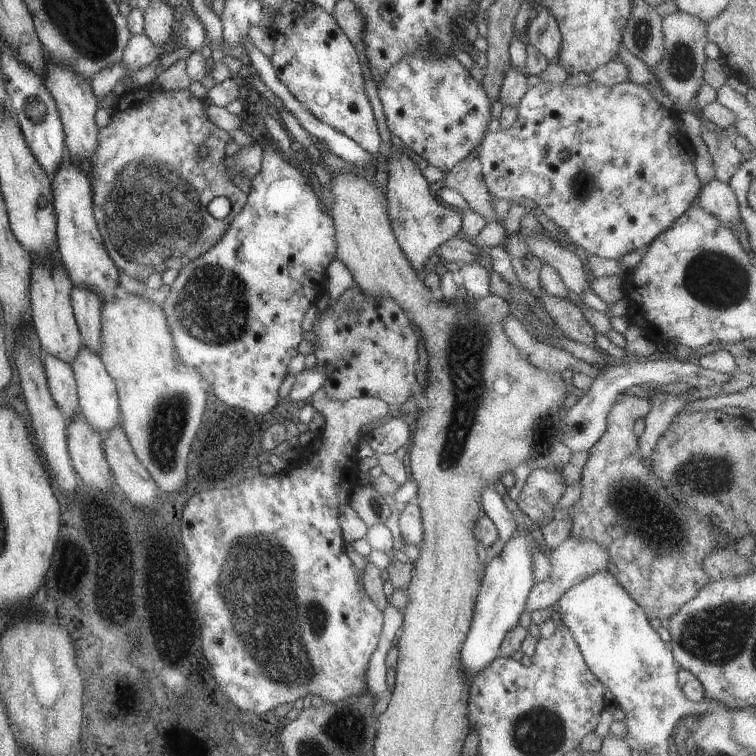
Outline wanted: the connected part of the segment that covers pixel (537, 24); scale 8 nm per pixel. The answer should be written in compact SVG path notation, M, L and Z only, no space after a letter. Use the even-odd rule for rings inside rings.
M543 7L525 29L525 41L540 50L550 63L558 58L560 52L561 33L558 20L554 14Z

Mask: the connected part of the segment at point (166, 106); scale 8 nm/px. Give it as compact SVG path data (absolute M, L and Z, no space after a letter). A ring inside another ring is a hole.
M153 84L150 86L144 86L139 88L132 88L130 91L126 91L118 96L117 103L112 108L111 122L104 127L98 129L97 139L98 146L95 148L93 155L91 156L91 183L92 183L92 200L94 216L108 254L114 261L117 269L123 274L135 278L138 281L145 281L148 276L151 276L154 272L164 273L167 269L173 268L180 271L186 264L193 262L198 257L202 256L214 248L220 240L222 240L226 230L230 228L232 220L244 210L244 206L248 202L248 194L245 194L240 188L237 188L231 181L230 177L226 174L226 168L224 168L224 159L220 162L216 162L214 166L208 165L205 158L198 157L196 149L200 146L206 146L210 150L216 150L218 146L224 148L228 146L230 142L233 142L230 133L226 130L215 126L206 116L206 112L203 111L203 102L196 98L190 92L189 89L180 90L178 92L172 92L172 90L160 90ZM225 196L230 199L232 203L232 212L224 218L224 220L216 220L214 216L211 216L207 211L210 200L214 197Z

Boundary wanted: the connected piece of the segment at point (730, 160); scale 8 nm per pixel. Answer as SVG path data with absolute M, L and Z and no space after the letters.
M703 130L700 138L708 146L716 177L720 182L729 184L734 172L740 166L740 156L743 152L738 150L733 143L733 136L727 132L710 132Z

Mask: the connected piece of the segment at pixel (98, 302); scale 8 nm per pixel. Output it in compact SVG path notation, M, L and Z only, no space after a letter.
M73 285L71 301L83 344L91 351L98 353L102 346L101 306L104 303L103 298L97 292Z

